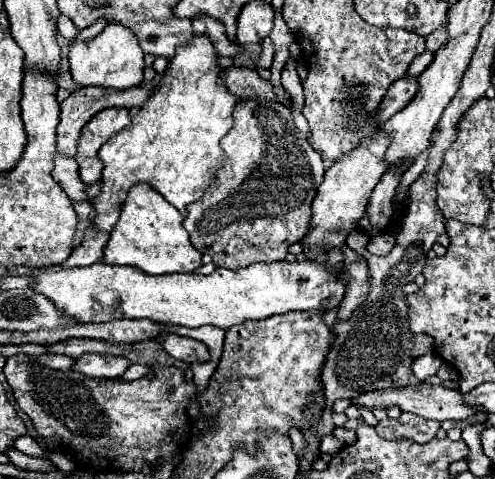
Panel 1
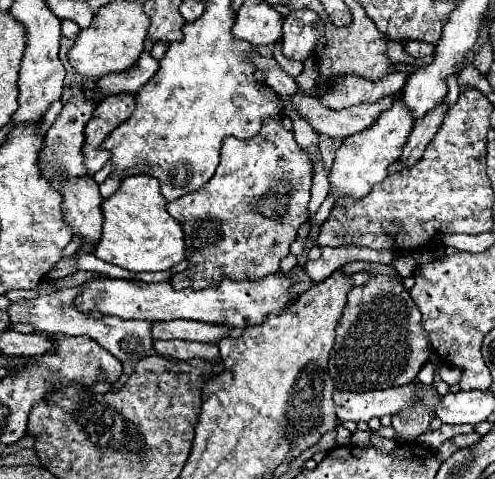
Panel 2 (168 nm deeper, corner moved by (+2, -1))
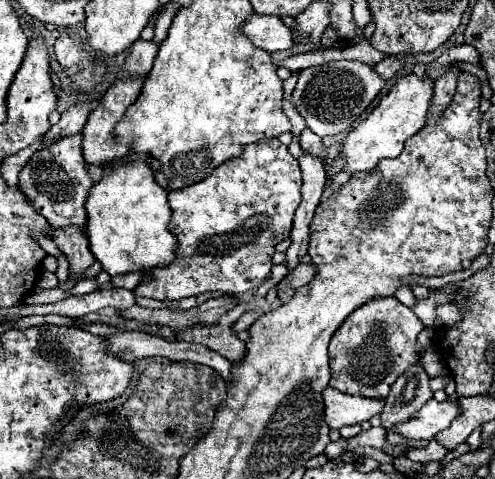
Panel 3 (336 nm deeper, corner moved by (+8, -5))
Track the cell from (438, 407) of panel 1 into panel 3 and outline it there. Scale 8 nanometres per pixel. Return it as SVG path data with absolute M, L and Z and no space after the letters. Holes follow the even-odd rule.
M330 386L324 388L322 396L324 396L324 420L330 428L336 430L348 424L360 424L364 420L370 420L384 408L382 400L342 394Z

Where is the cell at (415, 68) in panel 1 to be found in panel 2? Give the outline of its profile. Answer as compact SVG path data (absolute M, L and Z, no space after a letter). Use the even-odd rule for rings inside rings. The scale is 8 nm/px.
M392 72L390 76L384 76L378 82L368 82L360 76L340 76L334 80L334 84L328 86L320 102L328 108L340 110L362 102L376 102L382 96L396 94L404 88L408 78L408 72Z

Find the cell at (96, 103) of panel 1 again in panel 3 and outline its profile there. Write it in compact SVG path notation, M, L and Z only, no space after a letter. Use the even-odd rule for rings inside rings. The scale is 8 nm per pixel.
M74 134L68 138L58 140L50 148L36 152L28 164L20 170L18 188L26 194L34 210L48 220L52 228L66 228L66 226L86 226L86 210L84 202L92 188L92 178L86 172L86 164L82 158L82 134Z

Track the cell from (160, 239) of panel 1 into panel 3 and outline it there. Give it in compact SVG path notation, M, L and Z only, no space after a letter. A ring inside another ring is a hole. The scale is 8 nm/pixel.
M130 154L128 158L126 162L112 162L108 166L110 172L90 188L84 204L88 212L86 234L90 250L110 276L112 272L126 274L166 266L174 260L176 248L176 238L168 230L172 214L166 202L168 192L156 184L146 154Z

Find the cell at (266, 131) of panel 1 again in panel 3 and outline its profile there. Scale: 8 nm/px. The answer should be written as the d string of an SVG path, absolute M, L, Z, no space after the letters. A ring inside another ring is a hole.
M266 138L248 144L240 158L228 160L202 182L182 188L180 192L168 192L168 204L172 208L170 232L176 236L176 256L170 264L144 272L144 278L134 288L134 294L166 302L198 296L210 290L222 290L224 294L244 294L248 290L256 290L270 276L274 246L290 236L294 212L302 198L300 188L302 174L298 160L278 138Z

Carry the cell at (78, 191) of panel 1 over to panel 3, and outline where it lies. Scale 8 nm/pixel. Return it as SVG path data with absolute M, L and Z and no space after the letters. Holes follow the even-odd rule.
M76 226L54 230L54 244L70 262L70 276L82 276L86 268L94 264L94 256L88 246L86 234Z

